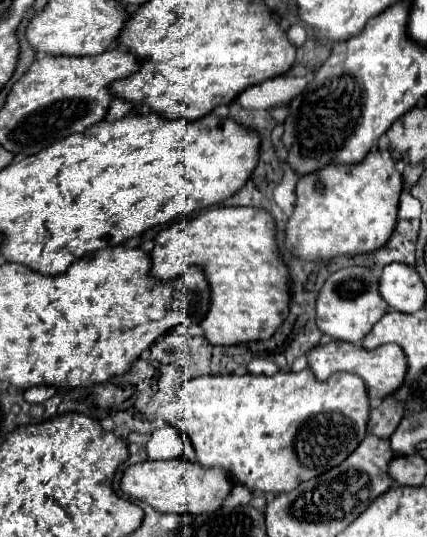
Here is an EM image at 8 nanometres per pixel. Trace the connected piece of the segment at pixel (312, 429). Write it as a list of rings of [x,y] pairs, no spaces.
[[[309,368],[273,376],[199,376],[181,384],[177,398],[165,406],[165,420],[191,438],[199,464],[225,468],[235,484],[245,484],[255,494],[281,494],[339,466],[361,444],[367,434],[369,392],[355,374],[331,374],[327,380],[317,380]]]

